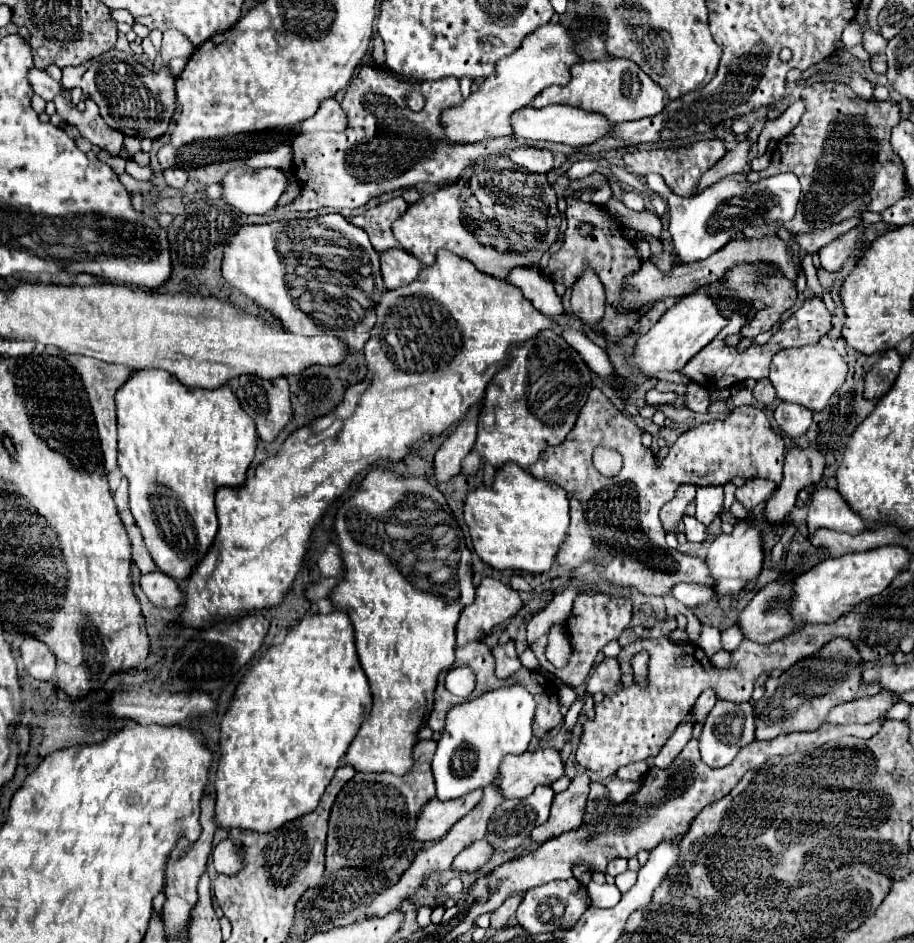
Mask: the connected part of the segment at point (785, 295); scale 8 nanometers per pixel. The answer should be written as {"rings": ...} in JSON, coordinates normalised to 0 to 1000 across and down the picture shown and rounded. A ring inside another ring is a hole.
{"rings":[[[835,278],[811,280],[811,282],[800,284],[800,286],[795,288],[793,297],[789,297],[789,303],[798,310],[798,314],[811,316],[811,318],[815,318],[817,322],[824,322],[824,318],[835,318],[835,320],[839,322],[837,329],[828,329],[828,331],[817,339],[817,344],[815,344],[813,350],[811,350],[811,356],[813,356],[813,358],[819,358],[819,356],[824,358],[824,356],[828,356],[828,354],[833,354],[833,352],[837,352],[837,350],[844,350],[846,344],[852,341],[854,333],[857,333],[859,329],[863,329],[863,327],[870,322],[870,318],[872,318],[870,301],[863,299],[863,297],[859,297],[859,295],[854,293],[854,288],[852,288],[848,282],[835,280]]]}

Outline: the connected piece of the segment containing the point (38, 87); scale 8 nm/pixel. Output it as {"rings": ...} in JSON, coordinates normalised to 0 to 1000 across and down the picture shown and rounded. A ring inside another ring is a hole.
{"rings":[[[40,72],[32,74],[32,89],[34,89],[36,98],[38,98],[40,102],[45,102],[49,108],[58,106],[58,104],[67,98],[65,87],[60,87],[58,83],[54,83],[54,81],[51,81],[51,76],[40,74]]]}

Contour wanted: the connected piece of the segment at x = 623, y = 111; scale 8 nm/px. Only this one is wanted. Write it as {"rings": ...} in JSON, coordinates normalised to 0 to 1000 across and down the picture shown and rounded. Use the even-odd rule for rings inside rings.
{"rings":[[[664,62],[627,68],[620,91],[601,91],[583,106],[585,115],[596,115],[603,110],[620,110],[644,119],[658,119],[671,131],[675,131],[684,127],[701,127],[723,119],[728,115],[728,98],[697,68],[679,62]]]}

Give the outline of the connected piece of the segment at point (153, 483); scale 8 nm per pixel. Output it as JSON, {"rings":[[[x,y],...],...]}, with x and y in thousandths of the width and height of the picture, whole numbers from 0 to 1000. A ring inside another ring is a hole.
{"rings":[[[178,392],[146,394],[146,399],[128,416],[126,424],[130,454],[128,488],[130,498],[141,509],[141,537],[148,556],[154,560],[156,573],[172,602],[189,615],[200,617],[222,594],[235,573],[240,560],[235,547],[235,522],[242,515],[259,517],[268,513],[281,473],[277,443],[266,437],[259,420],[248,409],[213,418]]]}

